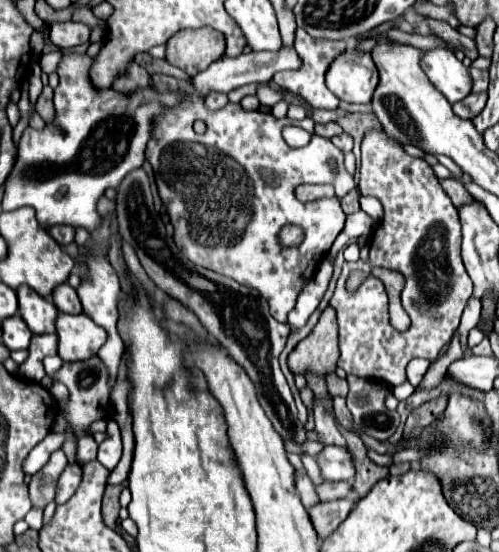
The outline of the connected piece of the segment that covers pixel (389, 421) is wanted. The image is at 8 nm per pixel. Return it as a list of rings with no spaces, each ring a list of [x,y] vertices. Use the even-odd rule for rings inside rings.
[[[347,375],[347,381],[349,381],[347,407],[353,415],[355,429],[379,441],[389,439],[399,427],[399,413],[397,411],[391,413],[385,407],[385,395],[391,393],[392,388],[355,375]]]

